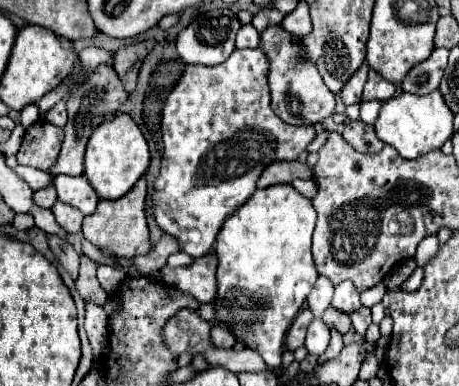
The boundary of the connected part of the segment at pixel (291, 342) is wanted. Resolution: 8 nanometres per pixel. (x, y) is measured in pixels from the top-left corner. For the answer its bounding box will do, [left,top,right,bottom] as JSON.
[285,309,313,351]

